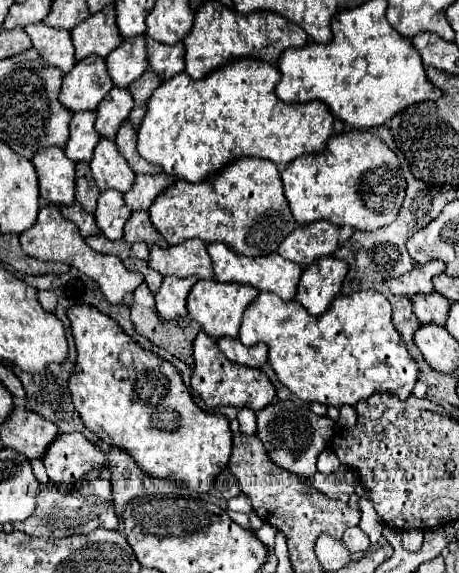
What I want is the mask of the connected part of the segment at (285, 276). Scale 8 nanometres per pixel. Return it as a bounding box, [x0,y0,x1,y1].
[208,243,302,299]

